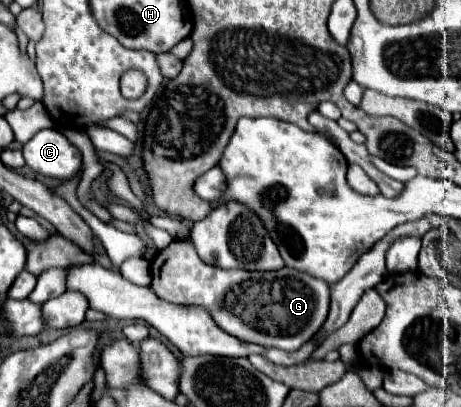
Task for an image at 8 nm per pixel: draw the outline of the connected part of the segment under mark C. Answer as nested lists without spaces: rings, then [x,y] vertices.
[[[42,129],[24,145],[26,165],[36,173],[68,181],[82,169],[82,153],[60,131]]]

